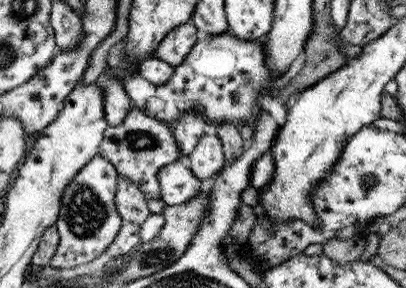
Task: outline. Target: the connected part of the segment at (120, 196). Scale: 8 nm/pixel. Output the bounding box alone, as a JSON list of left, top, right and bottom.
[115,175,151,226]

